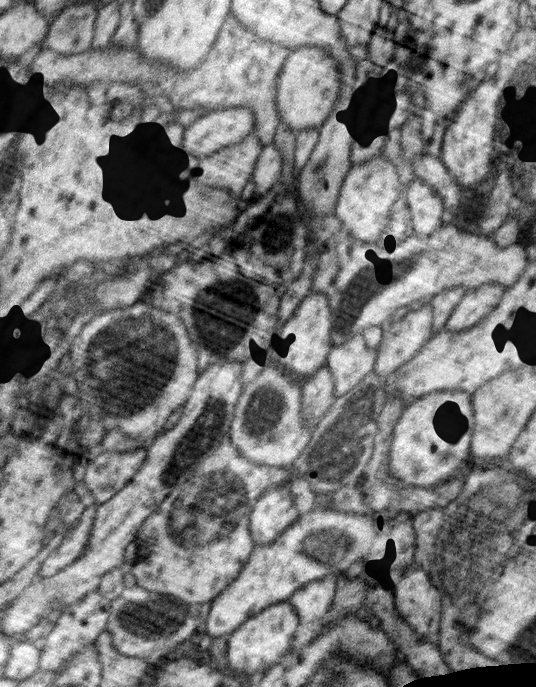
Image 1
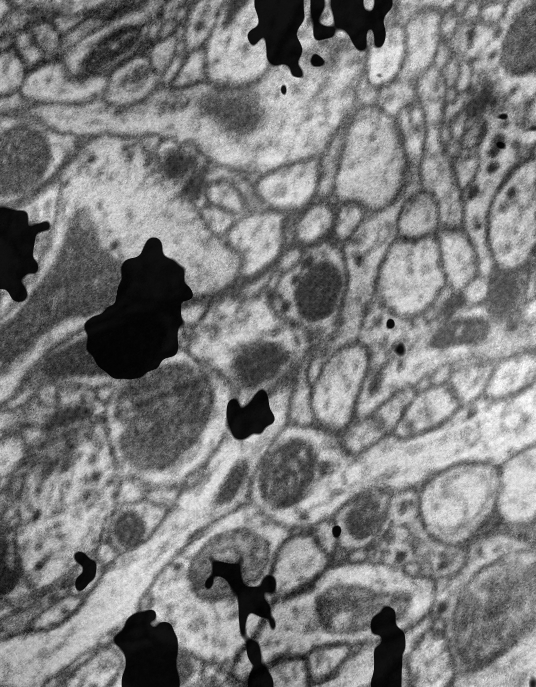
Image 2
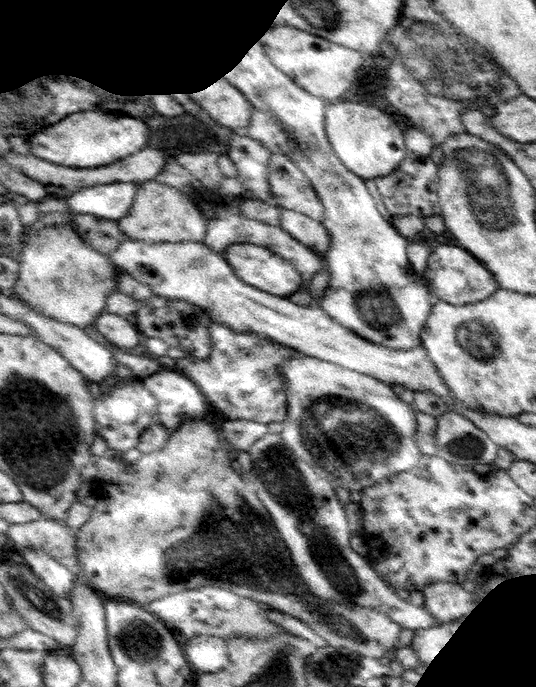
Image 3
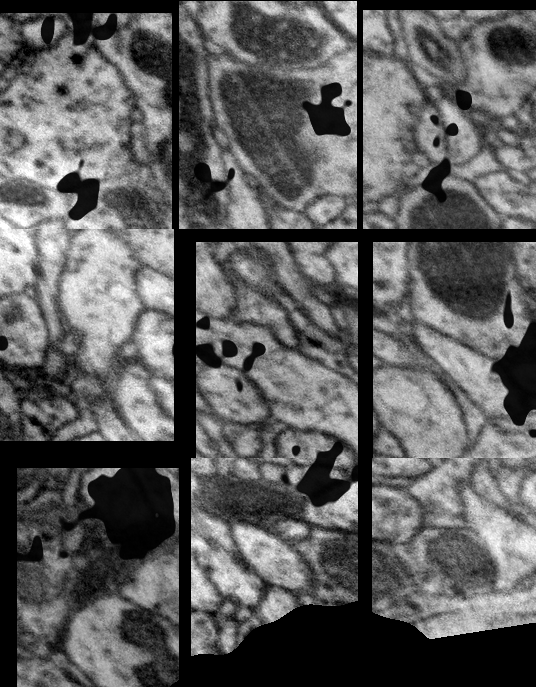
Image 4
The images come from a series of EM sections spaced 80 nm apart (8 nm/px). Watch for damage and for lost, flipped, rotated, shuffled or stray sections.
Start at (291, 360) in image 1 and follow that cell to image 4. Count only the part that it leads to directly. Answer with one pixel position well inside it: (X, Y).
(233, 398)

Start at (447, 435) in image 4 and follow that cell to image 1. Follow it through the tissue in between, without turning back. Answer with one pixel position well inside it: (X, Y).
(309, 89)

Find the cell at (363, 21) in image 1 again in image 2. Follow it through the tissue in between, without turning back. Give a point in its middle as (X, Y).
(423, 31)

